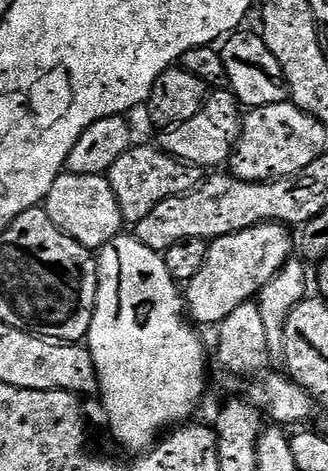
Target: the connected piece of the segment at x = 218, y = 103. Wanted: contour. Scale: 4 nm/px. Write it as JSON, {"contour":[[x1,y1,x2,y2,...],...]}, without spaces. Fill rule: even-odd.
{"contour":[[212,90,202,110,198,110,190,122,182,122,182,126,166,128,159,133,158,147,160,151,169,152,174,158,188,164,205,170,216,170,219,164,227,165,231,161,243,125,242,105,236,95,231,90]]}

